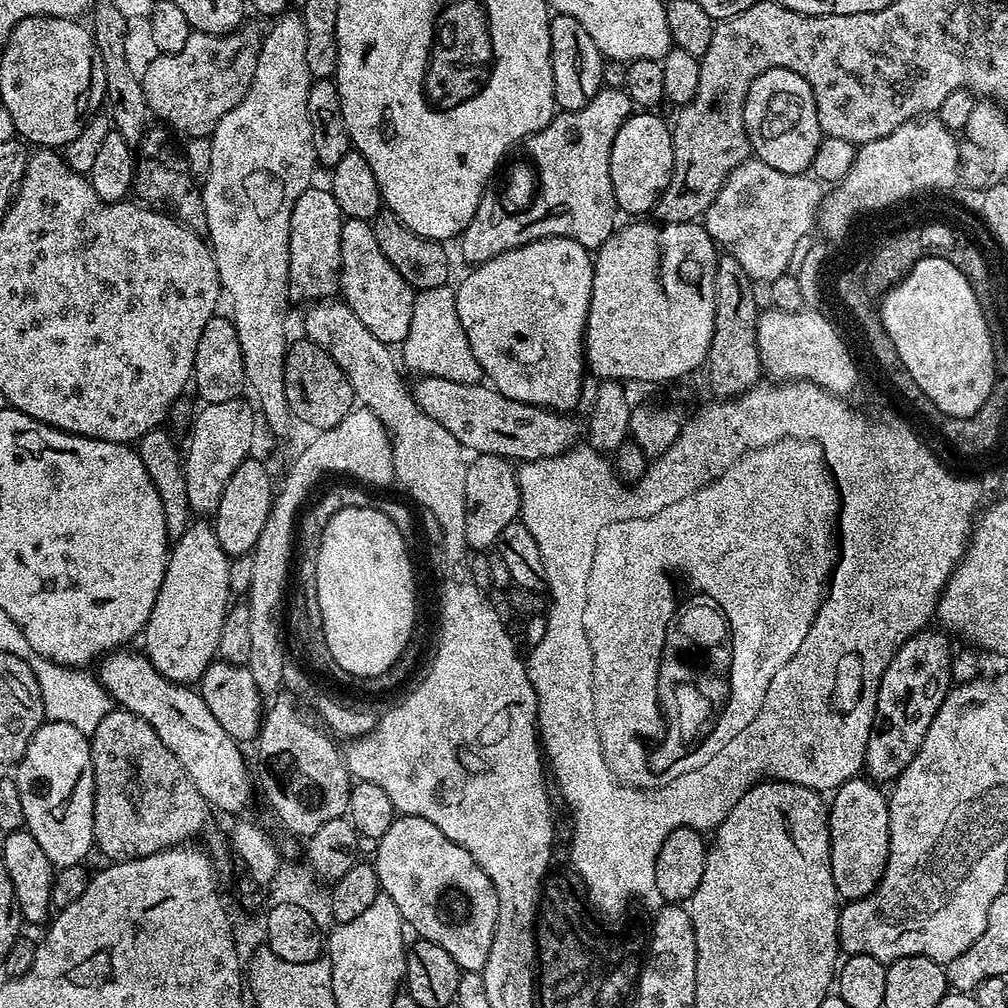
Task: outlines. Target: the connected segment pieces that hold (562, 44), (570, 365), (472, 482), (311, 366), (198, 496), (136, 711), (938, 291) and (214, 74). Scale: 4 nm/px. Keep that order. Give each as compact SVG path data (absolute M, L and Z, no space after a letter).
M553 15L550 26L550 50L552 51L552 73L554 74L554 98L560 112L577 112L598 94L603 85L602 70L605 57L600 55L594 38L586 34L582 22L569 16Z
M547 236L541 240L530 242L526 246L518 246L514 250L506 250L506 254L498 254L498 258L490 258L490 262L477 264L460 285L455 285L456 309L458 322L462 322L462 330L466 330L466 338L470 342L470 350L474 350L474 358L478 358L480 371L490 381L491 387L506 398L517 400L523 404L533 404L538 408L547 408L553 412L571 413L572 407L580 400L580 391L584 388L586 377L586 361L584 359L584 331L590 310L590 294L592 293L592 266L594 256L587 248L583 248L572 238Z
M473 455L466 470L466 542L473 553L491 549L508 524L517 523L520 515L520 487L516 481L516 468L502 456Z
M300 338L300 341L289 343L288 353L284 356L284 389L286 390L286 402L290 406L293 417L297 421L300 420L304 424L309 424L312 430L321 430L338 426L349 411L354 408L354 397L352 387L346 378L346 374L342 374L342 366L338 366L338 362L334 362L334 358L330 358L330 354L326 354L326 350L322 350L322 346L318 346L313 340Z
M240 398L220 403L203 405L198 416L194 420L188 442L188 450L184 452L183 468L186 482L186 496L190 511L193 515L215 513L218 502L221 501L222 491L226 488L231 474L241 465L242 461L249 457L249 452L254 438L255 411Z
M128 651L107 653L99 661L100 684L123 711L145 720L162 738L162 746L182 762L190 782L209 806L220 812L242 811L252 800L252 788L254 792L254 776L249 761L244 761L243 747L222 730L195 687L173 684L154 670L147 655Z
M925 254L905 276L888 289L878 304L880 323L888 335L888 343L894 346L902 360L902 366L910 372L918 389L933 402L942 414L968 419L990 395L998 375L998 363L991 349L991 332L987 329L987 315L978 304L966 275L962 274L952 258L944 254Z
M248 27L225 36L193 31L182 50L157 55L157 60L150 61L148 69L142 72L144 101L148 103L149 113L181 132L184 138L211 137L219 120L246 98L246 90L252 85L262 36Z

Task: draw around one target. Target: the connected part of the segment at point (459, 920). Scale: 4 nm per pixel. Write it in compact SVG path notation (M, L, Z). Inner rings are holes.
M397 815L375 848L374 867L383 895L390 897L394 906L398 906L405 925L411 931L413 928L419 939L442 946L442 950L446 950L446 954L450 954L450 958L454 958L456 965L464 972L483 973L486 958L490 954L490 942L494 942L498 894L478 862L470 858L465 848L450 842L450 838L446 838L446 834L442 834L434 822L426 822L426 818L417 816Z

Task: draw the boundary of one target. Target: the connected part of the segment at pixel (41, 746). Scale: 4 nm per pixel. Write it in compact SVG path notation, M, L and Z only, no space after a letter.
M49 720L40 725L34 734L24 759L14 768L14 779L18 794L22 798L24 828L38 846L42 846L46 858L57 869L87 861L88 851L93 851L94 834L94 766L92 765L92 746L89 737L66 722Z

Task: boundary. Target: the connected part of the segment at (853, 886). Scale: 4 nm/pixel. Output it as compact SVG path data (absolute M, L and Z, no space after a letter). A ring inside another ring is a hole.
M867 778L847 780L836 789L827 805L828 829L832 839L830 870L834 874L834 886L841 901L861 900L869 896L880 885L884 877L888 851L890 850L890 822L888 821L888 796L880 793L875 783Z

